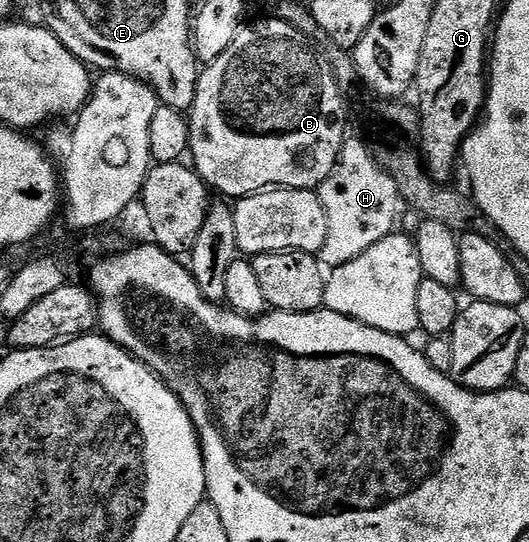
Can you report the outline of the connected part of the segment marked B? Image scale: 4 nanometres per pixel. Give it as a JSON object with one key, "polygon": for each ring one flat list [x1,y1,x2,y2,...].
{"polygon":[[272,17,268,23,263,23,259,27,263,35,256,39,240,38,221,57,217,57,212,63,206,64,202,68,195,101,189,112,189,122,191,124,191,146,189,148,190,158,195,158,193,162,194,170,199,172,203,182,208,188,220,191,220,196,231,201,238,201,245,195,254,195,256,191,266,191,268,189,294,189,306,191,308,189,318,189,323,182,333,174,339,154,342,153,343,142,348,138,347,132,347,107,343,104,343,91,339,88,339,83,335,80,335,71,322,59,311,40,296,29,284,23,278,17]]}

